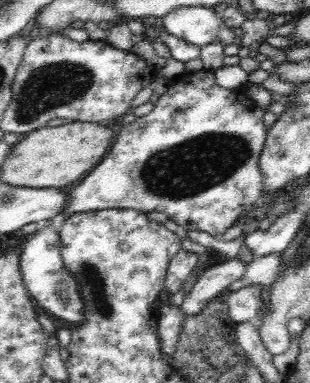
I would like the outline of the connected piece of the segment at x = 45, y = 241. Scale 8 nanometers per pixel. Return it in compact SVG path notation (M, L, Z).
M50 220L39 231L28 235L20 232L16 240L18 248L18 268L22 276L28 295L36 301L36 304L48 311L54 317L60 317L70 323L83 322L86 319L85 303L80 295L79 285L73 273L65 268L61 256L62 242L60 233L54 229Z

